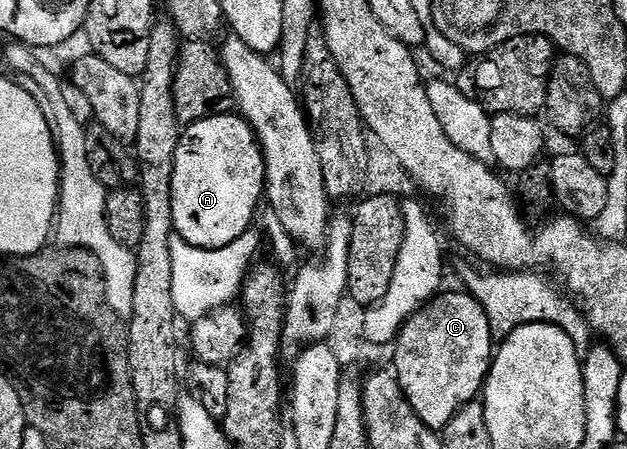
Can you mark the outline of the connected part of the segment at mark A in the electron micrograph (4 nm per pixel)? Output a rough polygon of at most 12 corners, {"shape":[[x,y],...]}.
{"shape":[[240,115],[188,125],[173,230],[222,248],[254,227],[261,145]]}

